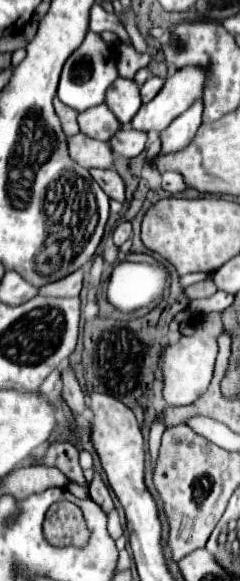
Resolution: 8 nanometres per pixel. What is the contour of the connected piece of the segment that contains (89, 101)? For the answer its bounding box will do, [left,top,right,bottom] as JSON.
[57,32,119,112]

